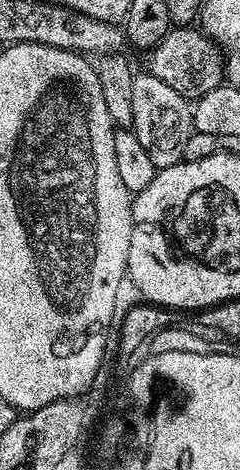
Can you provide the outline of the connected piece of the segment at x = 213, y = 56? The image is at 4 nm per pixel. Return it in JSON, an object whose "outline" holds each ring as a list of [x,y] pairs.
{"outline":[[[179,26],[170,29],[149,51],[148,73],[156,80],[164,80],[168,88],[176,88],[188,100],[196,100],[202,94],[212,92],[212,88],[223,85],[224,54],[219,43],[207,38],[201,29]]]}

